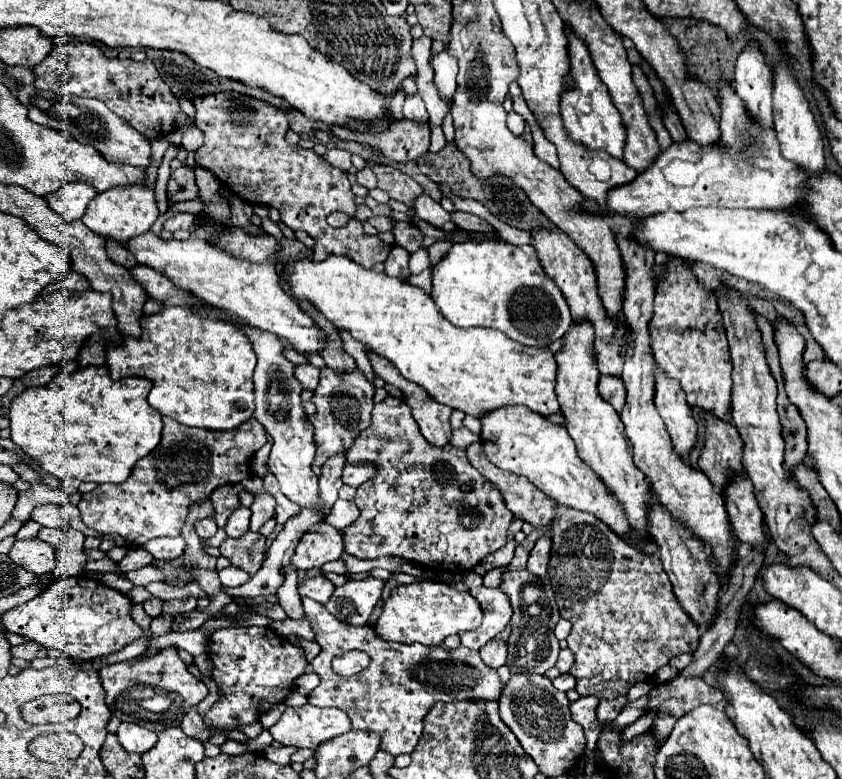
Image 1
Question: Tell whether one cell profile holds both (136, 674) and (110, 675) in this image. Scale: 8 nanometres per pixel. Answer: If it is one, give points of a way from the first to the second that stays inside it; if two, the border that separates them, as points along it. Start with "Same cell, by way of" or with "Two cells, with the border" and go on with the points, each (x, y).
Same cell, by way of (111, 672)

